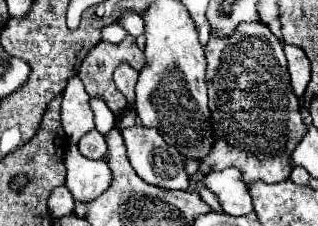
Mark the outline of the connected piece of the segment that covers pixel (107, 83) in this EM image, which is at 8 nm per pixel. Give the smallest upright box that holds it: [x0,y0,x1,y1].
[79,35,145,115]

